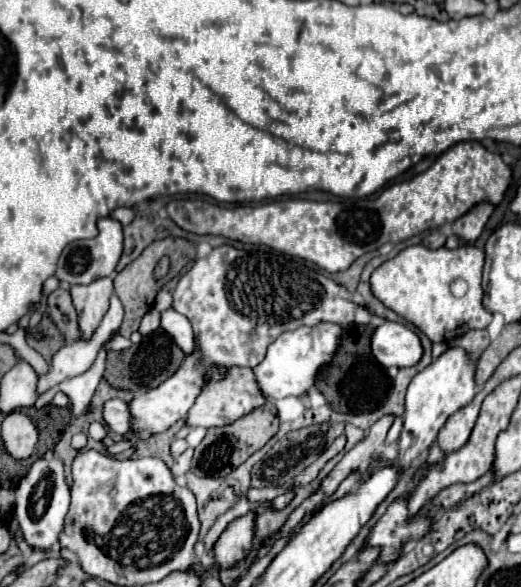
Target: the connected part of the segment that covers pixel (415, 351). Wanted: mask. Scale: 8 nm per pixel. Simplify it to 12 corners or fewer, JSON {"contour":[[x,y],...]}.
{"contour":[[384,321],[372,335],[372,355],[384,367],[412,367],[420,337]]}

